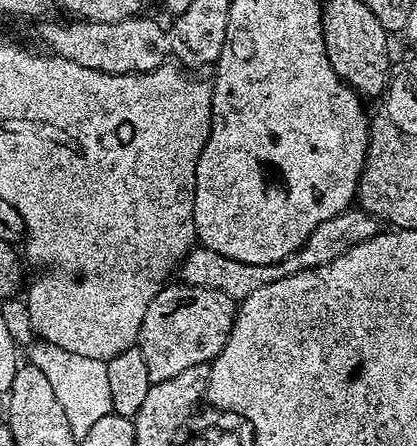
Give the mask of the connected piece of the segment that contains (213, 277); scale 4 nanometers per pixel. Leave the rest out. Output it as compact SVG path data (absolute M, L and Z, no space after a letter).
M349 209L343 211L340 215L330 217L330 221L322 221L322 225L318 225L318 229L314 229L314 233L310 233L310 237L306 237L303 245L294 253L290 253L290 257L286 257L280 263L246 265L242 261L222 257L222 253L214 253L214 249L196 245L180 264L178 275L185 283L195 287L218 289L218 293L226 293L226 297L239 301L250 297L250 293L256 292L257 289L262 289L262 285L270 285L270 281L278 281L282 277L306 269L330 265L330 261L334 261L338 257L342 257L342 253L354 249L354 245L379 235L381 230L381 220L374 218L373 215L366 214L365 211Z

